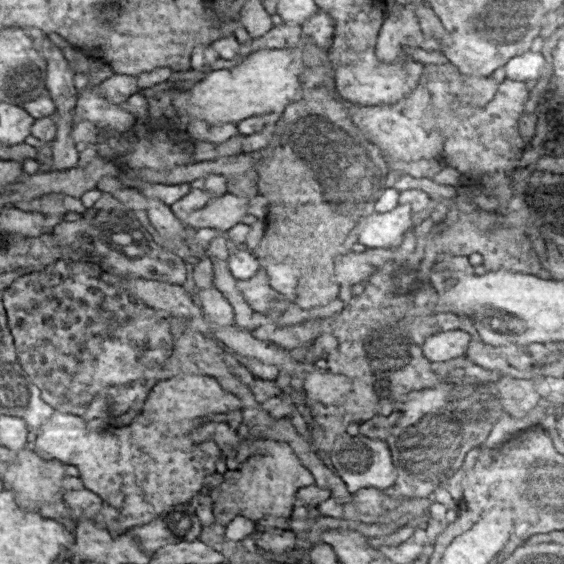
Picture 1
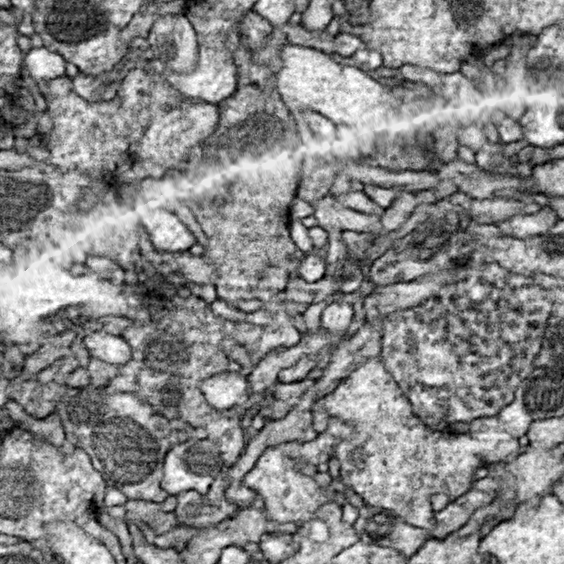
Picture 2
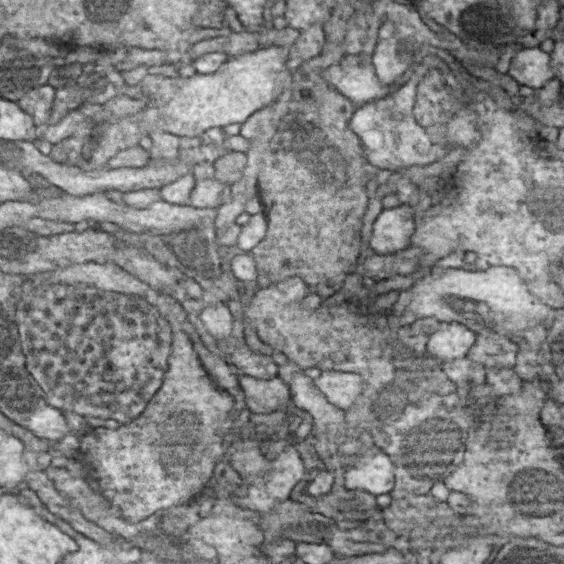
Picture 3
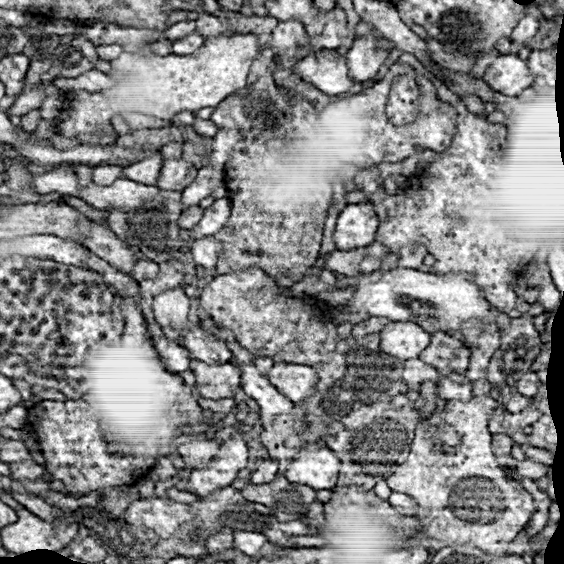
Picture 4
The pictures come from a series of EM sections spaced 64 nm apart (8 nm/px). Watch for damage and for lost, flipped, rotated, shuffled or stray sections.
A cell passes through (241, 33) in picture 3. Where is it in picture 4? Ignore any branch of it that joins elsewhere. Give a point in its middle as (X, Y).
(208, 24)

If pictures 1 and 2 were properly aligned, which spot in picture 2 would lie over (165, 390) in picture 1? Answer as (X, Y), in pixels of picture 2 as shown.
(389, 393)

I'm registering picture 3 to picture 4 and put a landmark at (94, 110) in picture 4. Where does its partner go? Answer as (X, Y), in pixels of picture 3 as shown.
(123, 134)

